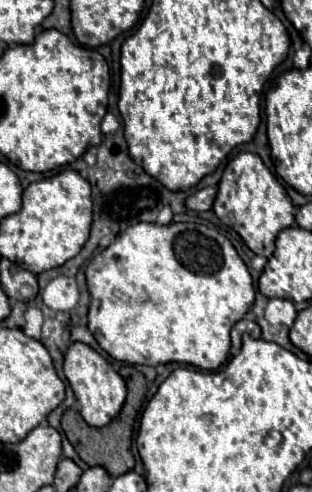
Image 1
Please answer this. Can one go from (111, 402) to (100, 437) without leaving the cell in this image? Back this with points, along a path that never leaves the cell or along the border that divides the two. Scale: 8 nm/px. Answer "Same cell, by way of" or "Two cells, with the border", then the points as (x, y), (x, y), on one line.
Two cells, with the border (76, 406), (83, 420), (89, 426), (94, 426), (95, 428), (107, 426), (107, 424), (110, 424), (118, 417), (126, 400), (127, 387), (117, 368)

